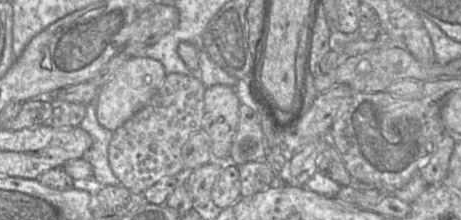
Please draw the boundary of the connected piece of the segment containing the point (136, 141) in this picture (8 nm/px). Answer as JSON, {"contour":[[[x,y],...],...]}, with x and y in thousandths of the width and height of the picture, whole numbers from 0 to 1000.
{"contour":[[[371,332],[323,468],[243,600],[234,727],[262,841],[295,882],[360,800],[397,800],[395,677],[410,623],[438,586],[447,395],[416,336]]]}

